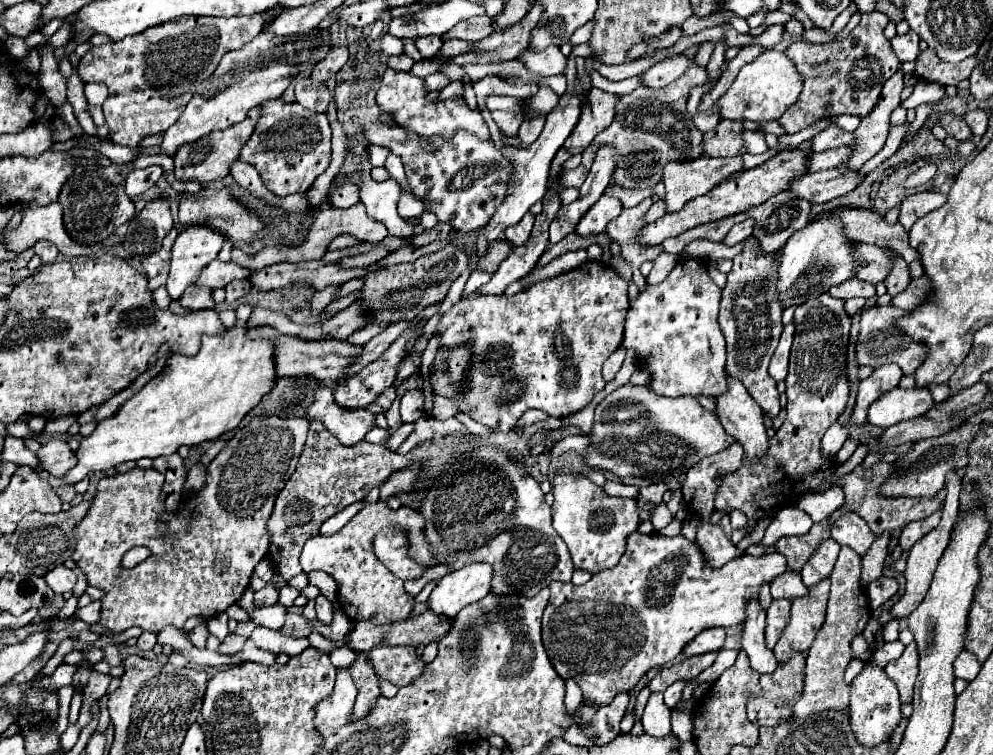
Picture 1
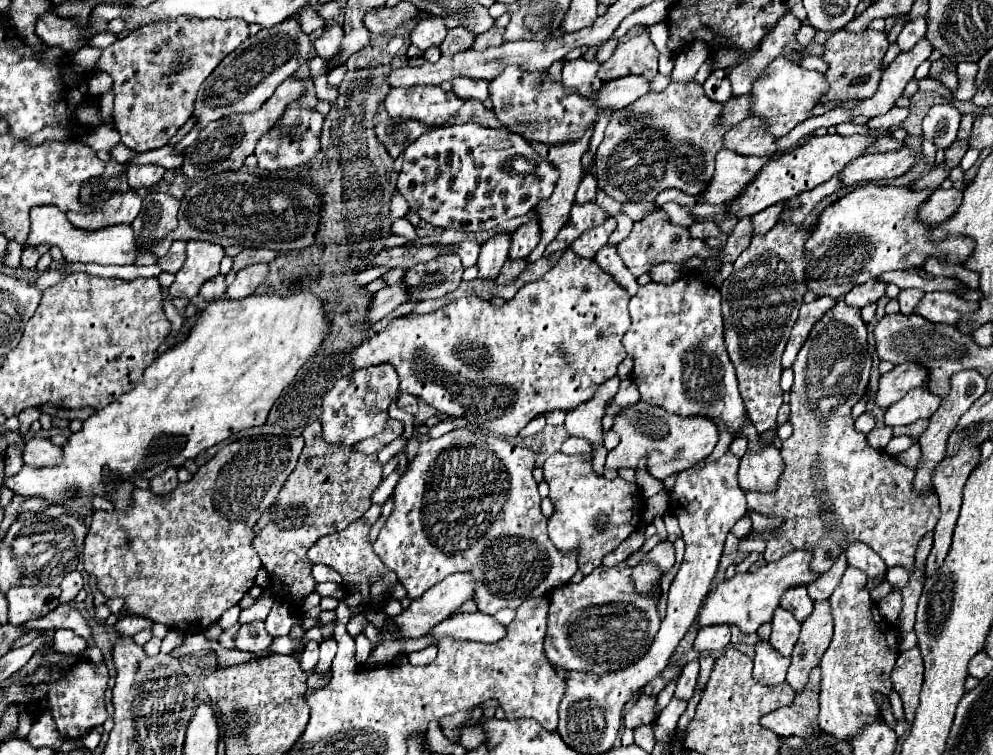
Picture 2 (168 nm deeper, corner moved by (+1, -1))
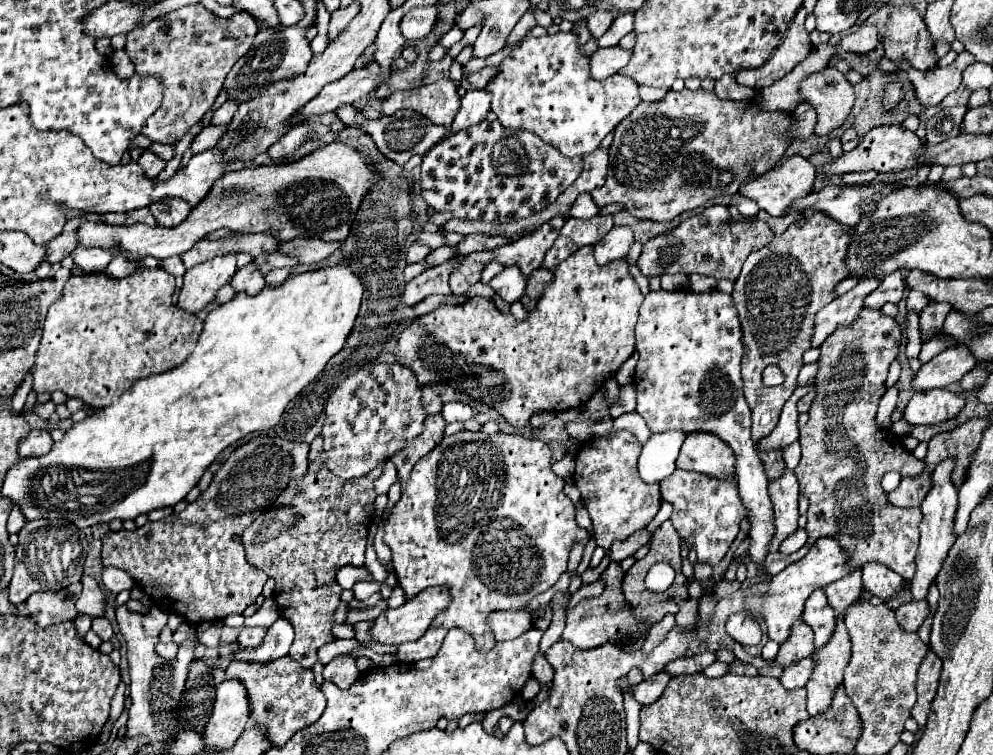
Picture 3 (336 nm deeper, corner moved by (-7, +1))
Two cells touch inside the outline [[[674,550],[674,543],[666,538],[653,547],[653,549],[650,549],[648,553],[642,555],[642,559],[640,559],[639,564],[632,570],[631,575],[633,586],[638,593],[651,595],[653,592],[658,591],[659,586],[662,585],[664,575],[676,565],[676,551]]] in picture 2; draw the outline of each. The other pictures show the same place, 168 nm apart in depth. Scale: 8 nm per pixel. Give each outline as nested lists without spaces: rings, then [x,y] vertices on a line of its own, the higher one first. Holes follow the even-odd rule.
[[[667,538],[658,543],[648,553],[642,555],[639,563],[652,562],[655,563],[660,573],[659,586],[662,585],[662,578],[668,573],[674,565],[676,565],[676,551],[674,551],[674,543]]]
[[[643,562],[639,563],[632,570],[633,586],[638,593],[642,595],[651,595],[658,591],[660,573],[656,568],[655,563]]]

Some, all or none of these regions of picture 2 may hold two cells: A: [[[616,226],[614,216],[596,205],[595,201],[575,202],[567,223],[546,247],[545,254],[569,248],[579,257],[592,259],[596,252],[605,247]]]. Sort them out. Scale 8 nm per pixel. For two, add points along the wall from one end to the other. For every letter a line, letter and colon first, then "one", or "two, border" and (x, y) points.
A: two, border (609, 216), (599, 225), (591, 226), (585, 230), (569, 247)

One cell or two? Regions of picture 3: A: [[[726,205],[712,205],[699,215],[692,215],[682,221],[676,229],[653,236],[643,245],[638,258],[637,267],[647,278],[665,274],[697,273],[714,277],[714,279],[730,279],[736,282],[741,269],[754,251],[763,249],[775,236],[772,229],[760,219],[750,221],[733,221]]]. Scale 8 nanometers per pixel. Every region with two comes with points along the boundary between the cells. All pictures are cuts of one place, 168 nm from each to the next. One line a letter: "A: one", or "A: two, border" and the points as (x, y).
A: one

